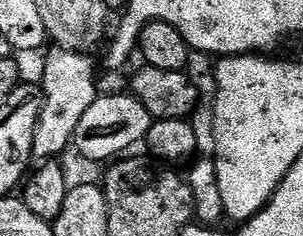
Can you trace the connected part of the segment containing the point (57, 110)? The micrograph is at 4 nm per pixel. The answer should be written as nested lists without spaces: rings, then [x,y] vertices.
[[[53,47],[45,55],[45,74],[39,78],[41,92],[45,94],[45,106],[33,136],[33,155],[38,162],[60,158],[60,153],[73,145],[79,119],[83,119],[87,107],[91,107],[91,103],[95,103],[99,96],[97,77],[93,74],[93,61],[89,53],[72,53],[70,49]]]

